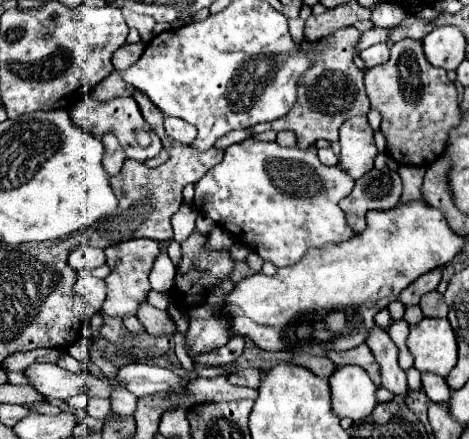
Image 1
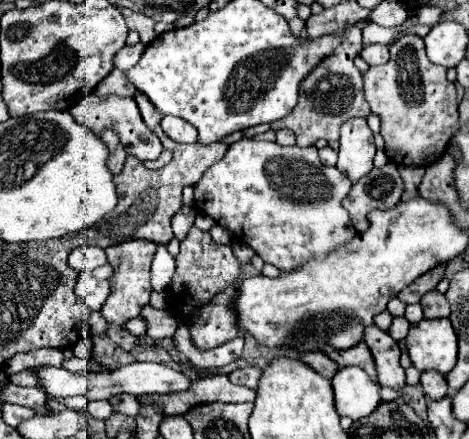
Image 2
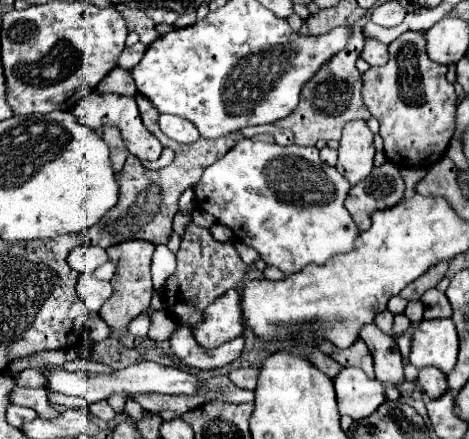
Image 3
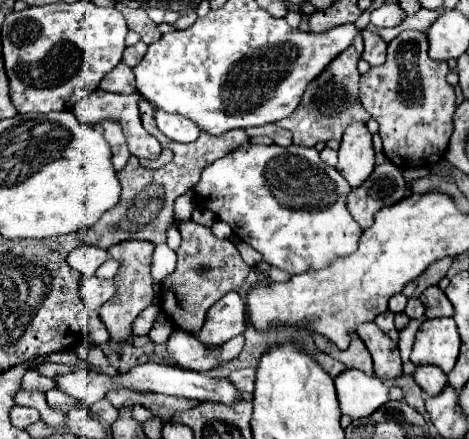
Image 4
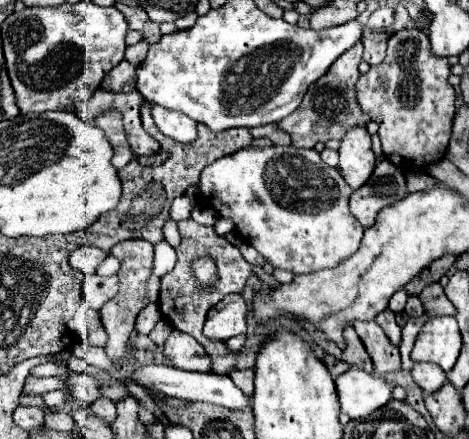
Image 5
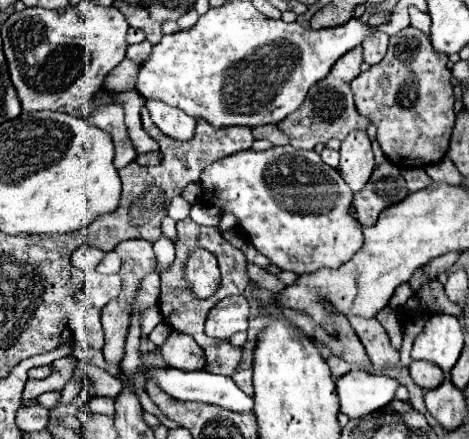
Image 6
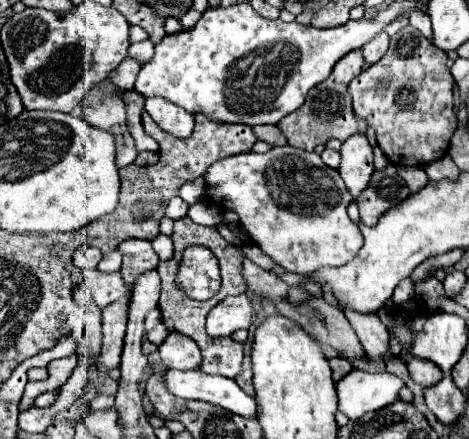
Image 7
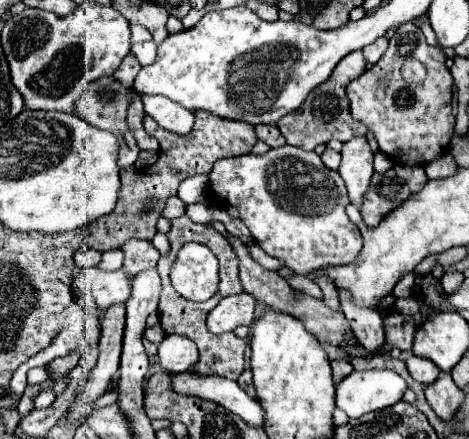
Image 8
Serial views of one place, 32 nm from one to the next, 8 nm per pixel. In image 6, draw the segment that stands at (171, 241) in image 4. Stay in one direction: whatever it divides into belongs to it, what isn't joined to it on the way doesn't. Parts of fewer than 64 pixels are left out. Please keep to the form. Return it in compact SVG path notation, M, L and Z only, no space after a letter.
M165 216L162 220L161 231L163 236L170 239L173 243L176 242L177 240L176 221L174 221L168 216Z

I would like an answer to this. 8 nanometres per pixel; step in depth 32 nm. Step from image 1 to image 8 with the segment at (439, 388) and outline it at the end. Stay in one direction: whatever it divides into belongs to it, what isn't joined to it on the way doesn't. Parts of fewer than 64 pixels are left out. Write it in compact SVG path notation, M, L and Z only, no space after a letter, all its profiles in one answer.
M408 356L406 366L408 366L410 376L424 386L436 382L440 376L440 368L436 368L436 364L432 364L432 360L424 360L420 356Z

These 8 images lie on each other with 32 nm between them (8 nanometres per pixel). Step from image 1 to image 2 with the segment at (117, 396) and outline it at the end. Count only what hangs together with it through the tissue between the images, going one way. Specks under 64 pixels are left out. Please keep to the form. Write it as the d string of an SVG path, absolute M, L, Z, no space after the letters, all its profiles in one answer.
M122 392L122 394L118 394L118 406L112 406L112 408L114 408L114 412L134 418L138 414L138 398Z

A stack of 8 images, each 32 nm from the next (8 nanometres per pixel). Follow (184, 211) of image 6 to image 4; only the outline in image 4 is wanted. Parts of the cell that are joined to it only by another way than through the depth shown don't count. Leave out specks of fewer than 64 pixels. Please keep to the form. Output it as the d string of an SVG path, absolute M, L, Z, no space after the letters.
M188 190L186 194L182 194L178 200L176 200L176 218L182 218L182 220L188 220L190 214L194 210L194 194Z

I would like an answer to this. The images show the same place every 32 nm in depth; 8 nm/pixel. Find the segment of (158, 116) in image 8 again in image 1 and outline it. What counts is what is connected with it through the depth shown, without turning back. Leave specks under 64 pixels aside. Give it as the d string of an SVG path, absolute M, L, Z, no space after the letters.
M166 118L164 126L166 126L168 136L182 142L182 144L190 144L196 138L196 128L180 118Z

